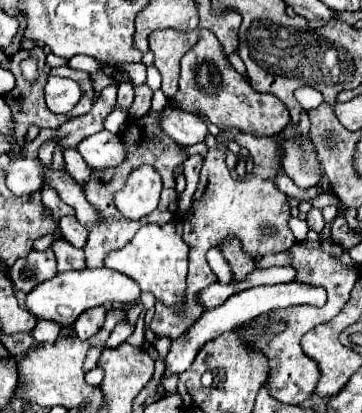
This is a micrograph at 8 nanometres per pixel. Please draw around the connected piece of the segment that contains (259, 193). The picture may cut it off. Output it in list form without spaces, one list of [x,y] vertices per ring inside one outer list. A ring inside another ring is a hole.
[[[292,123],[276,137],[254,137],[248,133],[240,133],[238,129],[224,129],[218,133],[216,147],[208,149],[208,153],[204,157],[204,165],[200,171],[200,181],[198,181],[192,209],[182,219],[184,241],[190,247],[190,267],[188,267],[182,313],[156,302],[152,323],[150,323],[150,327],[156,335],[160,335],[160,337],[168,335],[170,339],[176,339],[202,315],[202,309],[196,307],[196,301],[194,301],[196,293],[216,281],[216,275],[206,261],[206,253],[210,247],[218,245],[222,239],[236,235],[238,239],[242,239],[244,251],[248,251],[252,257],[264,257],[268,253],[278,253],[278,251],[290,249],[294,245],[294,235],[288,229],[288,217],[290,217],[288,215],[288,197],[274,183],[276,177],[282,173],[282,165],[280,165],[278,157],[284,157],[284,151],[280,151],[280,143],[288,141],[288,137],[292,137],[292,135],[296,135],[296,129]],[[230,141],[236,141],[240,147],[244,147],[252,153],[254,171],[252,171],[250,181],[232,179],[232,175],[226,167],[226,153],[228,153]],[[264,227],[274,229],[274,233],[266,235]]]

